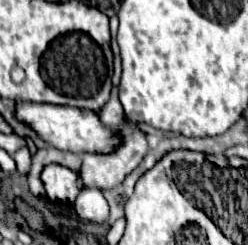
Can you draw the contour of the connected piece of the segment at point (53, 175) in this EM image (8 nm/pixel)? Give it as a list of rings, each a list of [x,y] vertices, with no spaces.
[[[48,164],[42,170],[42,182],[46,188],[46,194],[54,202],[68,202],[74,204],[80,188],[78,188],[78,176],[74,170],[60,166],[60,164]]]

